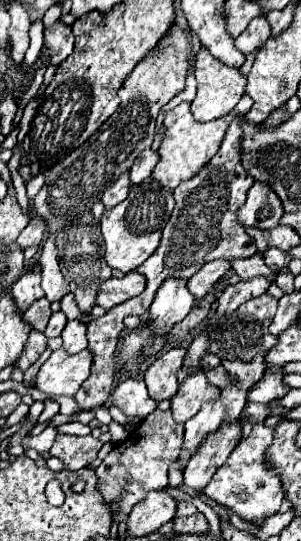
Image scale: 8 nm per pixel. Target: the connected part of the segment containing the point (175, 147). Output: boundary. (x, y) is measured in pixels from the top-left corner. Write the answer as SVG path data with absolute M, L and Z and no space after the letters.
M242 97L240 103L232 109L232 113L220 117L220 119L214 119L210 123L200 123L192 117L192 111L190 111L190 103L180 103L178 107L174 107L172 111L166 113L164 117L164 125L166 125L166 131L168 131L168 139L162 141L158 153L160 153L160 161L158 165L154 167L152 171L152 179L158 181L162 187L166 187L168 191L174 191L180 183L192 179L212 157L214 153L218 151L220 147L220 141L226 133L226 129L230 127L230 121L236 117L236 115L244 115L248 109L252 107L252 99L250 97Z

